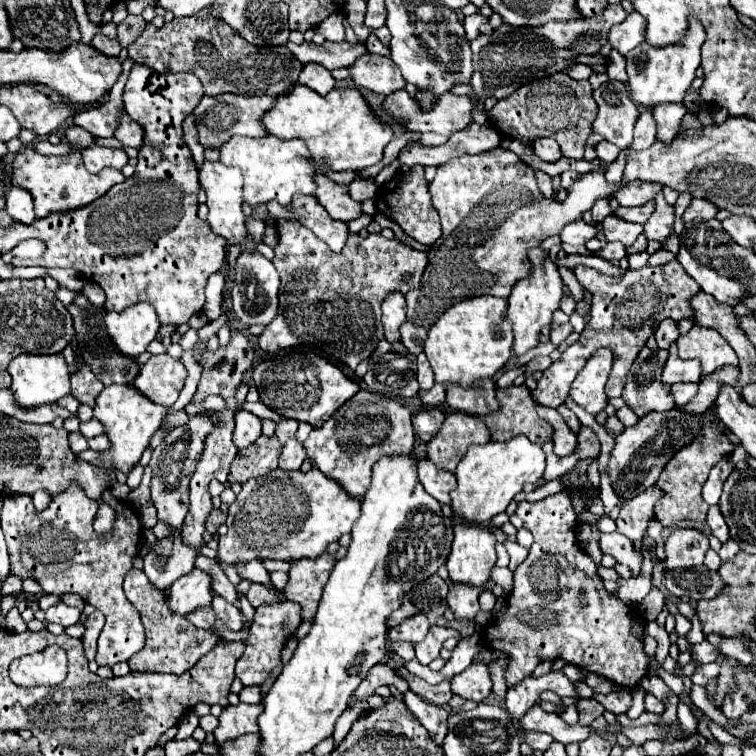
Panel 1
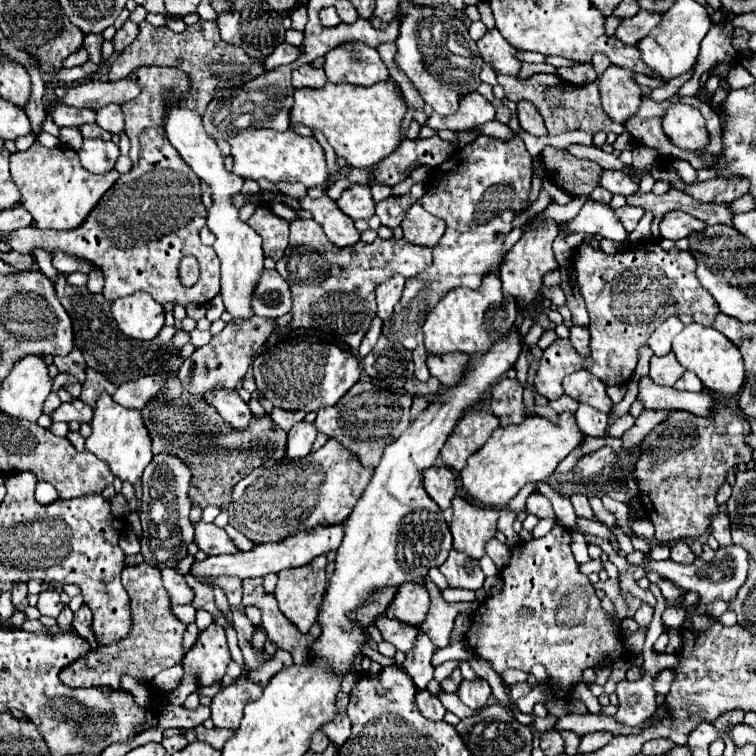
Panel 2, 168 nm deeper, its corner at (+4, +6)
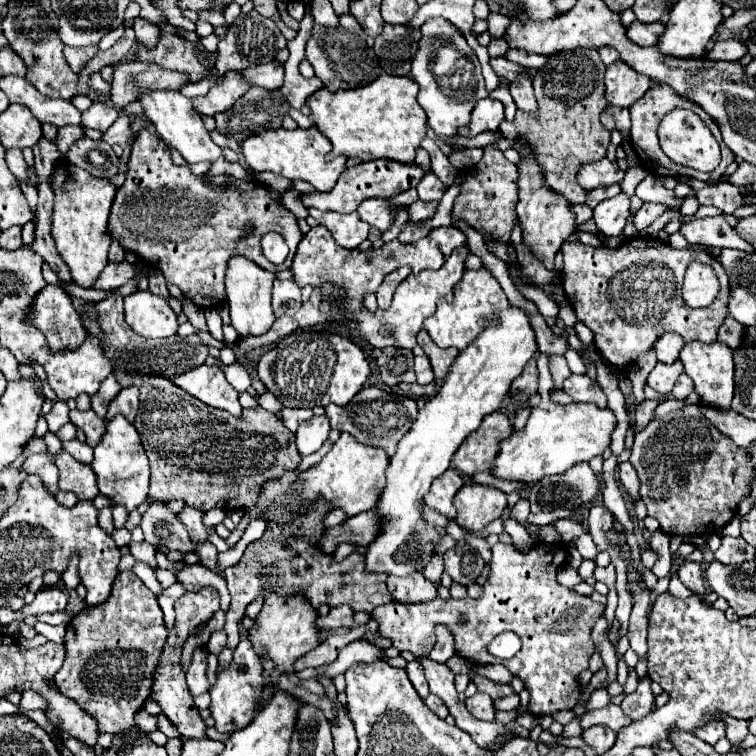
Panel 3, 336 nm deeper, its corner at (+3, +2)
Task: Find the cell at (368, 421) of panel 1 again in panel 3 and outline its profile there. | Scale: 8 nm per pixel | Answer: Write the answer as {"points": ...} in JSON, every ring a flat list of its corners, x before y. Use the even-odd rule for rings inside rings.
{"points":[[366,387,360,393,356,393,356,397,344,407,328,405,326,417,328,417,332,429,346,431,358,443,364,443,368,447,380,447,392,457,396,453,398,441,410,431,412,423,416,421,416,411,418,411,416,401,412,397,398,397,398,395,386,393,378,387]]}

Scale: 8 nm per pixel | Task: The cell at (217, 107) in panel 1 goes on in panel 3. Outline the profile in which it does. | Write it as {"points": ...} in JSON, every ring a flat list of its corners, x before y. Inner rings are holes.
{"points":[[250,87,244,97,240,97,240,101,236,105,232,105,232,109,226,109,224,113,216,113,214,121,216,121,216,129,226,135,236,139,238,143,242,143,244,139,252,137,252,135,260,135,268,129,280,129,284,117,290,113,290,105,288,99,280,93,280,89,274,91,266,91,266,89,256,89]]}

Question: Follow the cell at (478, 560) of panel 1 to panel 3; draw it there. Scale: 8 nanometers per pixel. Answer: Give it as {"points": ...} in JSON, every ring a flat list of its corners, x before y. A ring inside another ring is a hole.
{"points":[[464,485,454,497,454,507,458,509,456,523,470,533,480,533,488,523,502,517,506,493,486,485]]}

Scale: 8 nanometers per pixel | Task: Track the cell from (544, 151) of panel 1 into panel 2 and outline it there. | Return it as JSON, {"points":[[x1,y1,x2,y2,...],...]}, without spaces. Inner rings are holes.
{"points":[[519,101,517,103,517,115,519,115,519,125,523,131,527,131,535,137,547,135,547,129,543,125,543,117,539,115,537,107,531,101]]}

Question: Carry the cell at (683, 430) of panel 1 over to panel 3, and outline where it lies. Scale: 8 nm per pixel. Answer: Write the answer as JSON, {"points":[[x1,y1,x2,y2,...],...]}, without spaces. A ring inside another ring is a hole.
{"points":[[580,463,580,465,574,465,572,469,568,469,568,473,544,477,542,481,532,483,526,499,530,501,532,513,540,513,540,511,554,511,554,509,578,509,582,505,588,507,588,505,596,503,600,499,600,495,602,495,600,475,596,475,588,463]]}

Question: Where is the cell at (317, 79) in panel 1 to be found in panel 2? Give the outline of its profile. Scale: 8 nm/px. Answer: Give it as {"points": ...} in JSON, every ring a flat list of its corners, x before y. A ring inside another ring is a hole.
{"points":[[303,65,293,71,293,87,303,89,303,87,323,87,327,83,327,77,323,69,317,69,313,65]]}

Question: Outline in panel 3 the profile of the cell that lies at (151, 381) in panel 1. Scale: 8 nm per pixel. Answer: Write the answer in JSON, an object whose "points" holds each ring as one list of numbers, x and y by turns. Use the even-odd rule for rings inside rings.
{"points":[[126,387,112,399,112,403,108,405,106,419,112,419,118,413,122,413,128,421,134,421,138,413,138,389,136,387]]}

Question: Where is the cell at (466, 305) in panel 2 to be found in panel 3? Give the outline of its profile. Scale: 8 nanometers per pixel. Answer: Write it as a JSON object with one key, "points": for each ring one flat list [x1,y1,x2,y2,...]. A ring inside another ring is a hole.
{"points":[[484,267,478,271,466,271,462,281,454,289,452,301,438,301,436,313,424,321,424,329,428,331,428,335,432,337,432,341,438,347,442,349,456,347,458,351,462,351,478,337,478,333,484,331,488,323,496,323,498,311,508,309,508,307,510,303,504,291,500,289,498,281]]}

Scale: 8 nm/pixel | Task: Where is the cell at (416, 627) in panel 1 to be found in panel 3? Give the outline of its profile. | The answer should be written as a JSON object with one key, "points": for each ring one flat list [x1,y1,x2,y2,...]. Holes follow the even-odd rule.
{"points":[[414,573,408,577,390,575,386,579,386,585,388,585,388,591,392,593,392,599,402,605,428,603,438,595,436,587,422,573]]}

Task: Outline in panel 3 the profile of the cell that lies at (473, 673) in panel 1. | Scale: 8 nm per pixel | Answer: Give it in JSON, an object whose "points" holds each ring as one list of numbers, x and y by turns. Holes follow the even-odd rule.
{"points":[[476,693,466,699,466,709,472,717,482,721,494,721,494,701,486,693]]}

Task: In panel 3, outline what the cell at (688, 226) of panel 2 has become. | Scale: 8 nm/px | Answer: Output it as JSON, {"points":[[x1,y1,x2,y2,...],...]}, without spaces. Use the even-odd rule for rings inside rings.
{"points":[[722,215,716,217,704,217,704,219,694,219,688,221,680,227,680,235,690,243,700,243,700,245,710,245,710,247,730,247,730,249,740,249,746,253,752,253,752,245,746,243,736,235,736,231,726,223]]}

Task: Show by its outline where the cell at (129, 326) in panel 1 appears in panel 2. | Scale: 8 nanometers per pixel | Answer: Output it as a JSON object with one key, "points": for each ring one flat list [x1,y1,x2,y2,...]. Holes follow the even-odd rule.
{"points":[[137,291,133,295,113,301,111,313,127,337,139,341,151,341,165,325,165,309,149,293]]}

